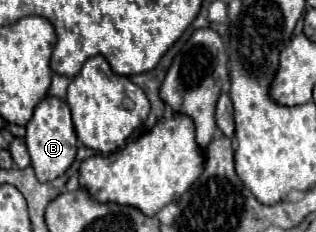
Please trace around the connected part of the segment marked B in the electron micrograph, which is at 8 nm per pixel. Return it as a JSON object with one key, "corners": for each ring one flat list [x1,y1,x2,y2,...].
{"corners":[[46,96,34,110,32,120,26,124,26,146,32,160,32,168,40,182,52,182,62,176,76,156,76,132,70,120,70,108,64,100]]}

